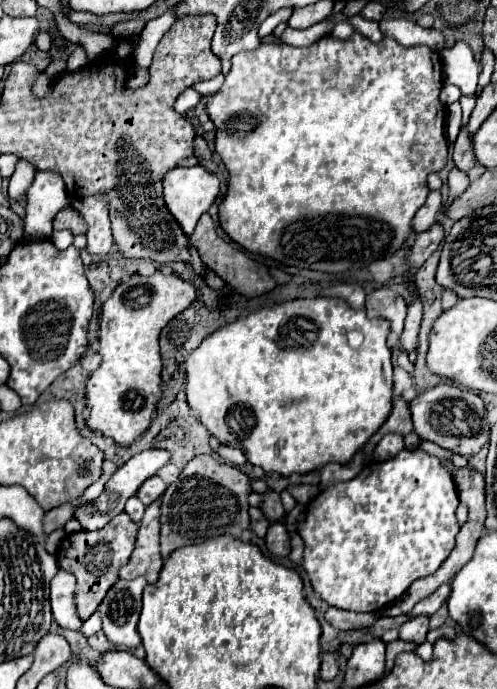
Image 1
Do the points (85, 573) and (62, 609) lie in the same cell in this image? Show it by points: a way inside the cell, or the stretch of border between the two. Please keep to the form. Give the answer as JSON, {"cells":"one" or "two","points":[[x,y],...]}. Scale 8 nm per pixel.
{"cells":"two","points":[[60,569],[70,572],[76,578],[76,586],[74,593],[75,606],[77,616],[79,616],[79,618],[83,621]]}

